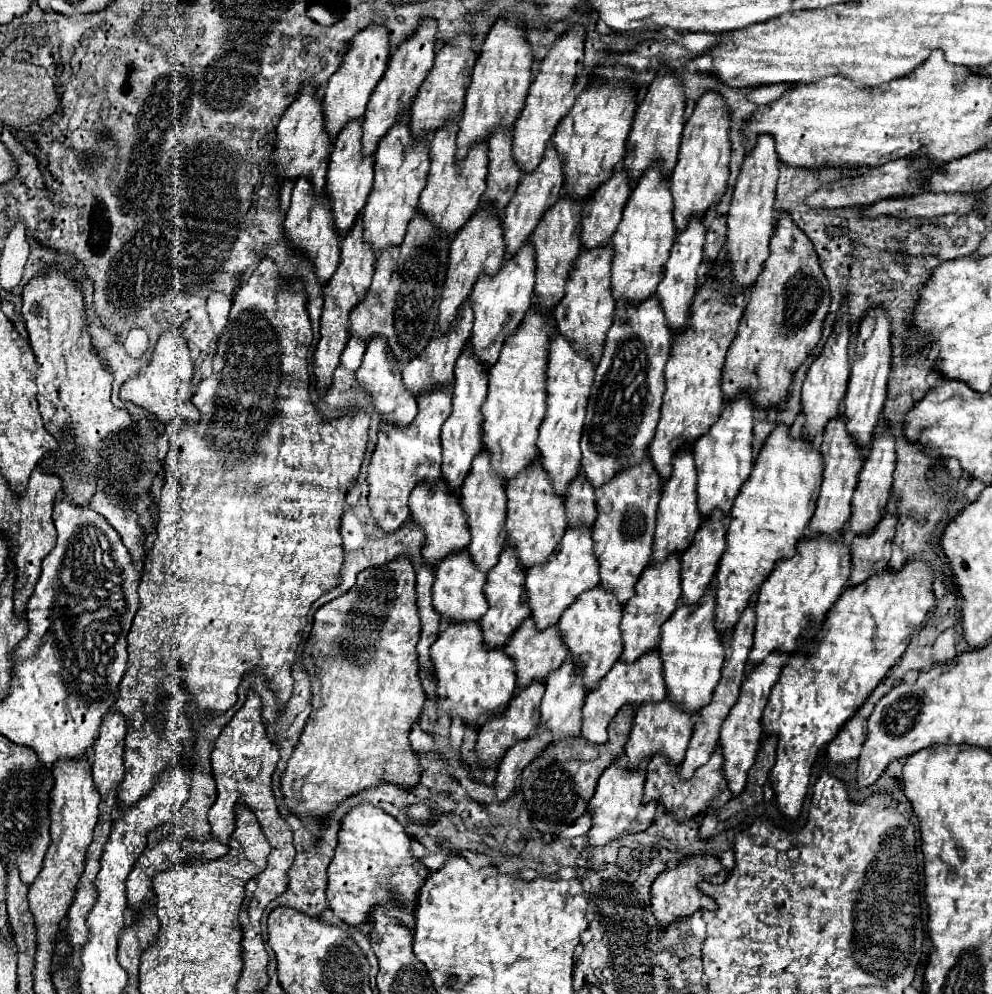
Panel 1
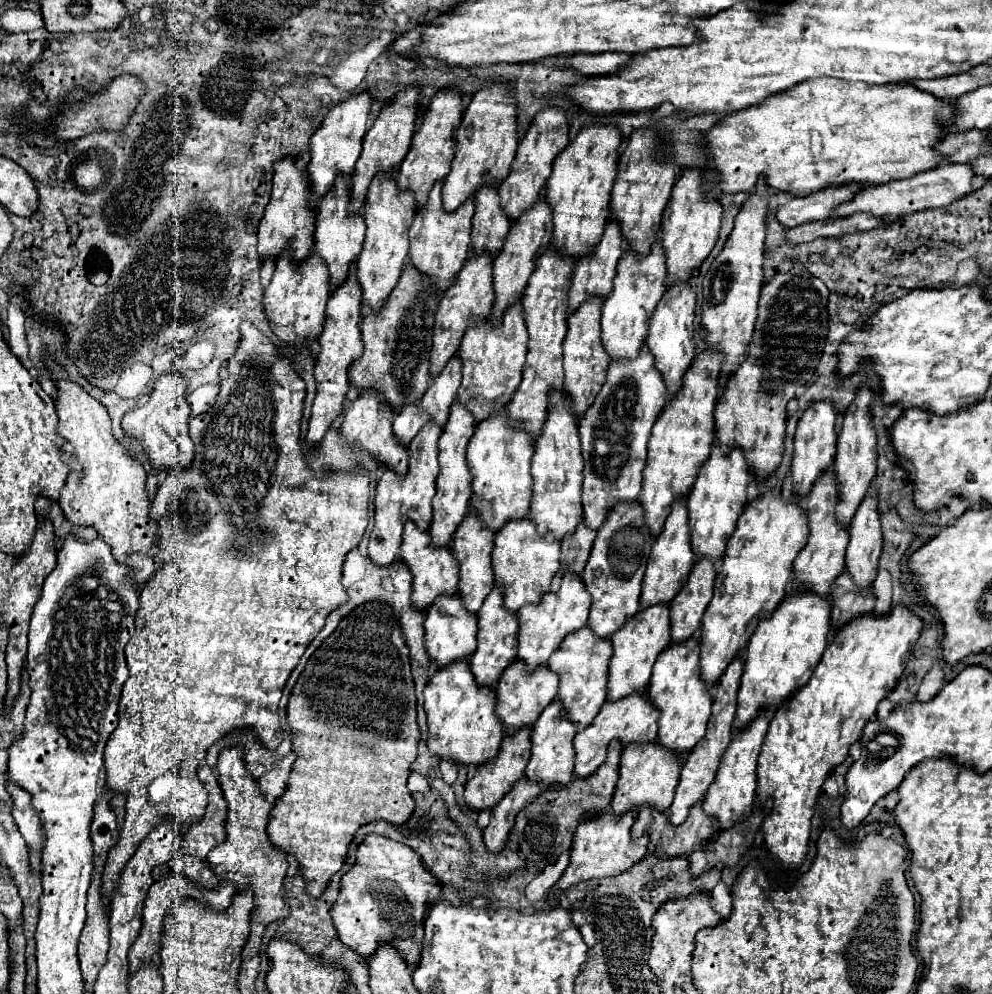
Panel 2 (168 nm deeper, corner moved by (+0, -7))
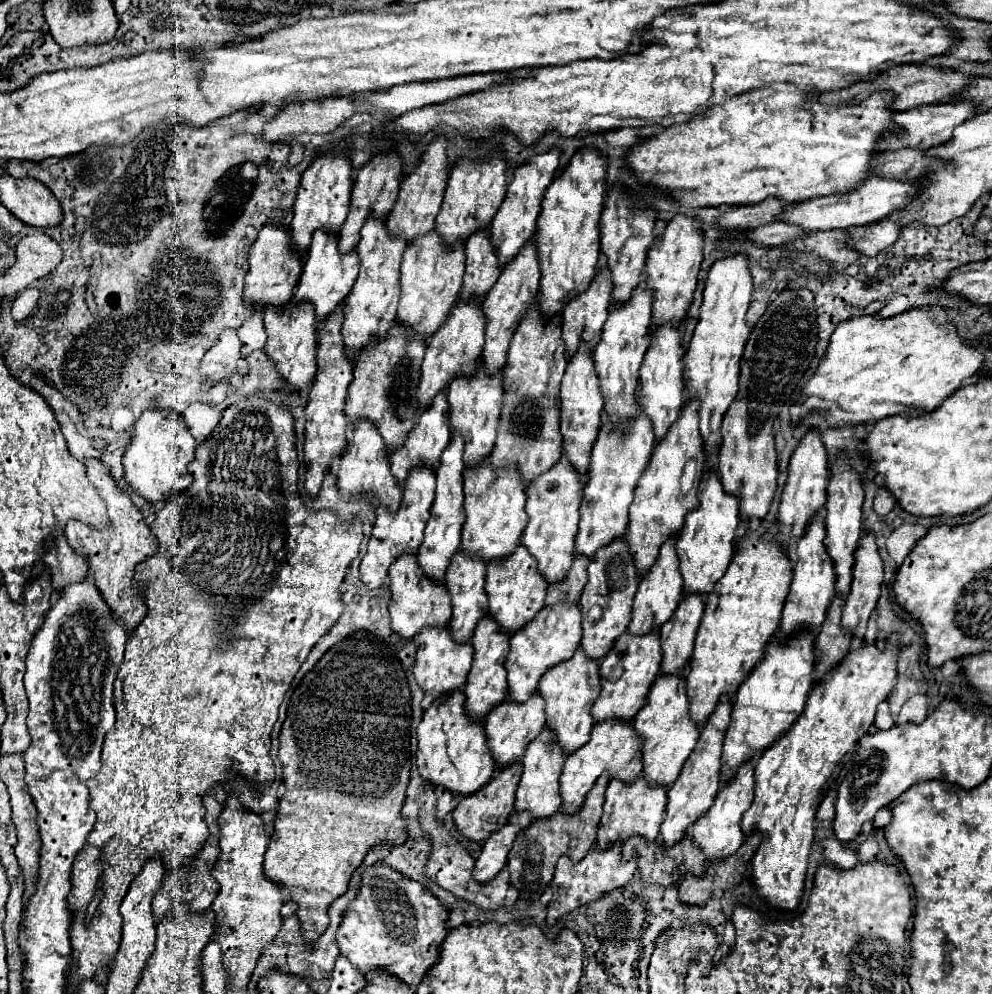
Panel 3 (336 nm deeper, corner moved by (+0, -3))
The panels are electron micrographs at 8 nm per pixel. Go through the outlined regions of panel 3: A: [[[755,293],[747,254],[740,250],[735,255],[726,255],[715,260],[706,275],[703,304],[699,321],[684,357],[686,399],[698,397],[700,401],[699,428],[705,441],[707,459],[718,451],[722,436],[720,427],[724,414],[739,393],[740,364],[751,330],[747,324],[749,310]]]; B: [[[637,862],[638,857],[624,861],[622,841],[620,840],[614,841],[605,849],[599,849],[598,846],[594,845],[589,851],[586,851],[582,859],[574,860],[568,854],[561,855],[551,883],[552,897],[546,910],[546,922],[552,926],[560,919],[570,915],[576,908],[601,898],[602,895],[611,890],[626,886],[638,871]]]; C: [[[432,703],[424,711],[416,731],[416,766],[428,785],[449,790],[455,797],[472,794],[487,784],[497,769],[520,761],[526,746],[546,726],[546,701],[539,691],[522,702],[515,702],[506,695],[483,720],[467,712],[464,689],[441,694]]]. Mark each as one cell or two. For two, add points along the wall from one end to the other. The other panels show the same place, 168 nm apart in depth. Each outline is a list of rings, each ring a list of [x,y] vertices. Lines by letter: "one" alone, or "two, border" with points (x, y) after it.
A: one
B: one
C: two, border (483, 720), (487, 744), (495, 757), (495, 766), (497, 768)

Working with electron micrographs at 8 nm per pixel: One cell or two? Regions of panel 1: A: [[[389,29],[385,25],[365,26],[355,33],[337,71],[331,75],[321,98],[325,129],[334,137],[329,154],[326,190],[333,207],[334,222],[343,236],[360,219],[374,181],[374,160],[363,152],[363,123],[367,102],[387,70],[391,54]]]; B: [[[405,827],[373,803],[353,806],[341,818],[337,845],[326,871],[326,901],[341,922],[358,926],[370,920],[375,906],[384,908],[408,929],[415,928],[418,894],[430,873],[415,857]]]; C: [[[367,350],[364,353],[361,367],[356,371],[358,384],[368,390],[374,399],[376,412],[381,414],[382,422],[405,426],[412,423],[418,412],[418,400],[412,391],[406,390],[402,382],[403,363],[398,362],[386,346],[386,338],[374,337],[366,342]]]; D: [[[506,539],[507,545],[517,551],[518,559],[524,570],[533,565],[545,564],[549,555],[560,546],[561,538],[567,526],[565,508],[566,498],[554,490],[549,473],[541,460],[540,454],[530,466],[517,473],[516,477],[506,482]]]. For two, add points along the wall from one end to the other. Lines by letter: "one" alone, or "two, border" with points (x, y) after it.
A: two, border (363, 118), (349, 120), (335, 135), (335, 138)
B: one
C: one
D: one

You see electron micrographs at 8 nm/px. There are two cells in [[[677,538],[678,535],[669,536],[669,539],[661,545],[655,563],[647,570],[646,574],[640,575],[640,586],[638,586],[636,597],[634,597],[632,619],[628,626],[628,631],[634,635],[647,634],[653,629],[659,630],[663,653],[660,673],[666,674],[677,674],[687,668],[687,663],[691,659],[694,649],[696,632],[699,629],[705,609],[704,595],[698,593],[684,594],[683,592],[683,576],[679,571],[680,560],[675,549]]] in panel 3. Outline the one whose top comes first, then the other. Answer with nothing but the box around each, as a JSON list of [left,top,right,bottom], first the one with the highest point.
[[628,535,684,634],[658,594,705,674]]

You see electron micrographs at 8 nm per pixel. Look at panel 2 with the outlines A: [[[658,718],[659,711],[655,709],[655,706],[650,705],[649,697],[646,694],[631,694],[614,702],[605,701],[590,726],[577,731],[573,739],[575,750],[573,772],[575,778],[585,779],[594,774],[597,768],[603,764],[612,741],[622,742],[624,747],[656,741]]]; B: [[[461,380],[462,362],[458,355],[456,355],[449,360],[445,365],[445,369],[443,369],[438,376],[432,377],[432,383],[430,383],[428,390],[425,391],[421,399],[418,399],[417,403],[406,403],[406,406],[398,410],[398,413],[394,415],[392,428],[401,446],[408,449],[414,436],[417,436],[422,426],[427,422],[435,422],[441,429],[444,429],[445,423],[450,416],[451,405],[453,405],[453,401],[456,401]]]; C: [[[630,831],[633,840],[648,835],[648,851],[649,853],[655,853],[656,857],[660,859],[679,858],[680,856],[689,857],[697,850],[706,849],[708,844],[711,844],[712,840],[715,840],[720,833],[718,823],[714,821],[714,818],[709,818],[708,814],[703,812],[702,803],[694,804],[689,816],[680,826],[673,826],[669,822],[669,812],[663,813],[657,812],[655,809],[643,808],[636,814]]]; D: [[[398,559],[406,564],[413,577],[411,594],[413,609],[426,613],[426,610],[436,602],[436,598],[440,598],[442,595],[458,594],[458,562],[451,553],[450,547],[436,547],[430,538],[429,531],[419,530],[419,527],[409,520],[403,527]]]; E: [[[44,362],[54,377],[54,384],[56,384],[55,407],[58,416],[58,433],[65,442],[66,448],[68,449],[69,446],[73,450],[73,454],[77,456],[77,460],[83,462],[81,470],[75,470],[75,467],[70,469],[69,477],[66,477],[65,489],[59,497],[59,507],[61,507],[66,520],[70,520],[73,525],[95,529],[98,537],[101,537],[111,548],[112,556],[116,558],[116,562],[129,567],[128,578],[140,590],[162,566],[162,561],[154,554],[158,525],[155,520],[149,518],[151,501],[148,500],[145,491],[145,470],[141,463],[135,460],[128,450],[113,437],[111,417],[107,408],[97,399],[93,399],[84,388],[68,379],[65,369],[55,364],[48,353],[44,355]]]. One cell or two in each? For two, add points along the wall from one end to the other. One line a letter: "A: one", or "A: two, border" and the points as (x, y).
A: one
B: one
C: one
D: one
E: one

